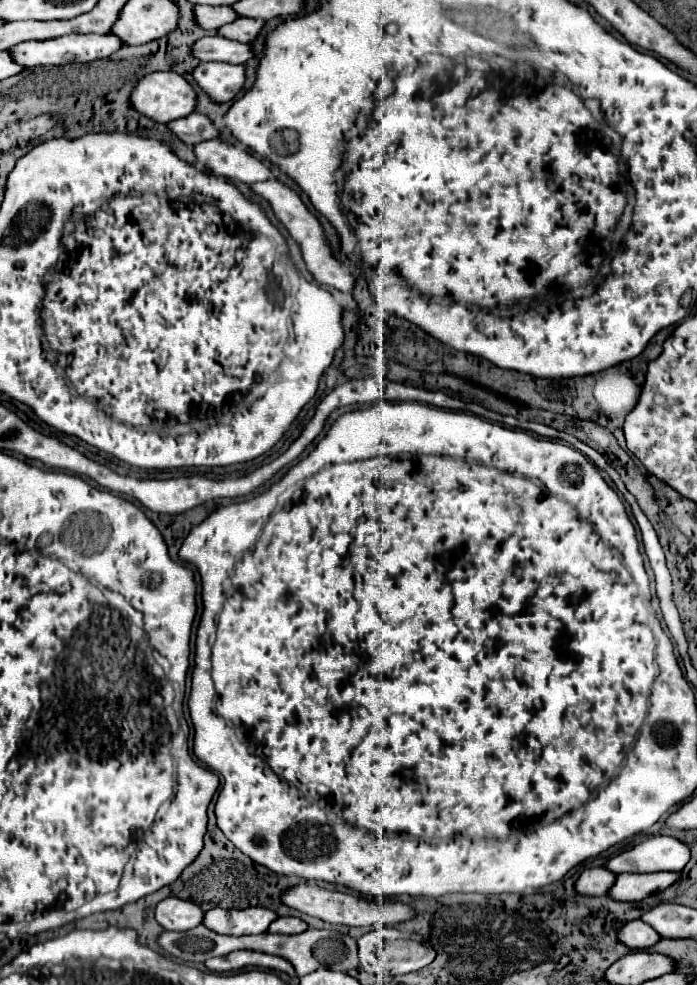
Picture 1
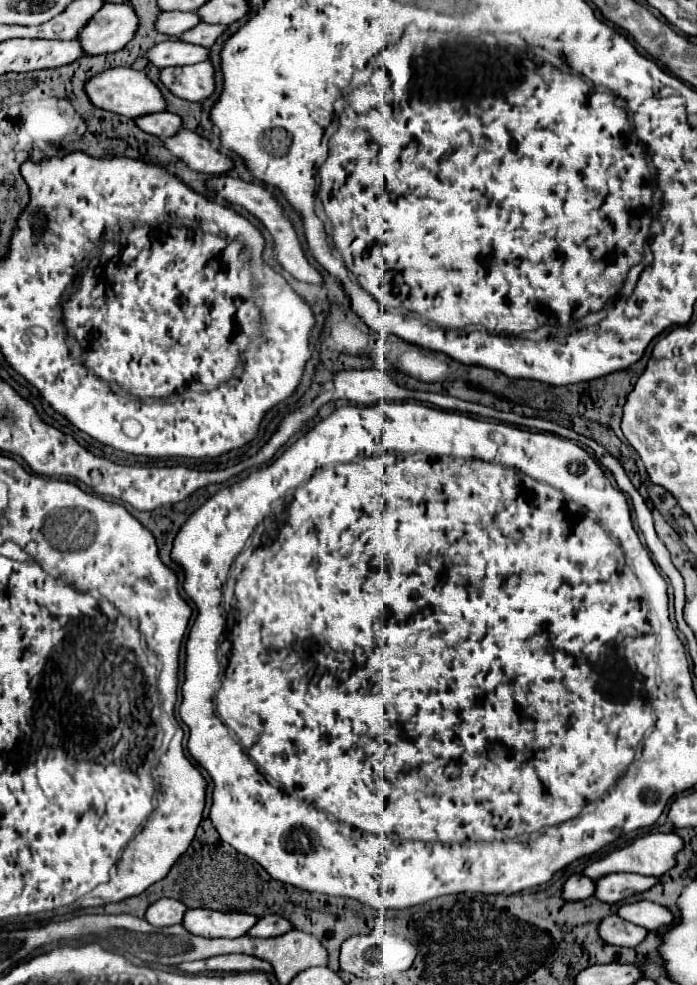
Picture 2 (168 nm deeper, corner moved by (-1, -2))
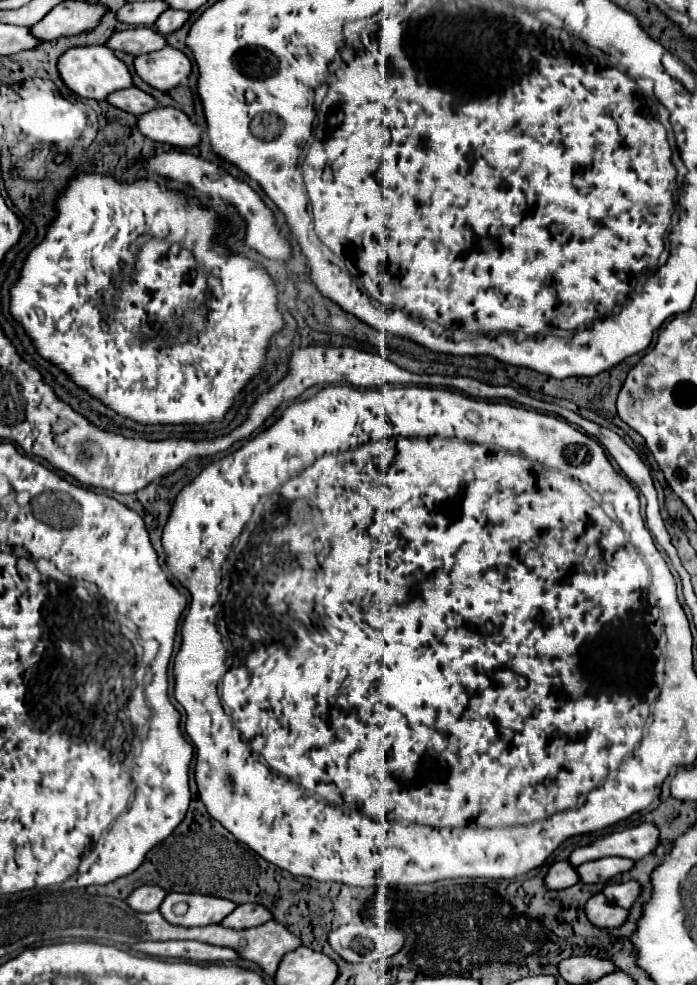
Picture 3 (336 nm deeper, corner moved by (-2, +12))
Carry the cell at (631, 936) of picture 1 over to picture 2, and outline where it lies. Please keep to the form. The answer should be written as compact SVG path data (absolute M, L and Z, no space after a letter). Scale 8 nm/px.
M611 914L611 916L603 918L603 922L599 924L599 936L607 944L633 948L647 936L647 930L643 930L641 926L635 926L635 924L627 922L627 920L623 920L623 918L619 918L617 914Z

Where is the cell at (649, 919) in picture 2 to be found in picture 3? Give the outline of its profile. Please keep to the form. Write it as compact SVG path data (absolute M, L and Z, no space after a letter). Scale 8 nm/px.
M630 880L626 884L608 884L602 892L612 904L618 904L626 910L630 910L634 906L634 902L640 898L642 894L642 886L636 880Z

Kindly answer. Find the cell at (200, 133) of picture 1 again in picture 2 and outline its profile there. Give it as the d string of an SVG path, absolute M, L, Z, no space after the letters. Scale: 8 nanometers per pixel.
M159 112L159 114L145 114L143 118L135 118L135 124L153 136L169 138L181 128L181 120L177 114L171 112Z

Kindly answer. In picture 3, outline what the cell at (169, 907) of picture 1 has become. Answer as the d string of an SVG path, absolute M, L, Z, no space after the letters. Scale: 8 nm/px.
M142 886L142 888L136 888L126 902L136 912L154 912L160 908L166 894L168 892L160 886Z

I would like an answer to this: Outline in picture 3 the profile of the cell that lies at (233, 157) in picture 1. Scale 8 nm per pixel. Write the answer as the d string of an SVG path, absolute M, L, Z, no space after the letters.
M158 106L152 112L140 116L138 128L146 138L176 148L196 148L202 140L198 124L194 124L182 110L170 106Z

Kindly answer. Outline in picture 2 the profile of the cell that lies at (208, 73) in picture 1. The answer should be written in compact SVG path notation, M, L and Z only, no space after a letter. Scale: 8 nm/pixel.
M197 62L189 66L163 68L159 72L161 84L181 100L199 102L213 94L213 66L209 62Z

